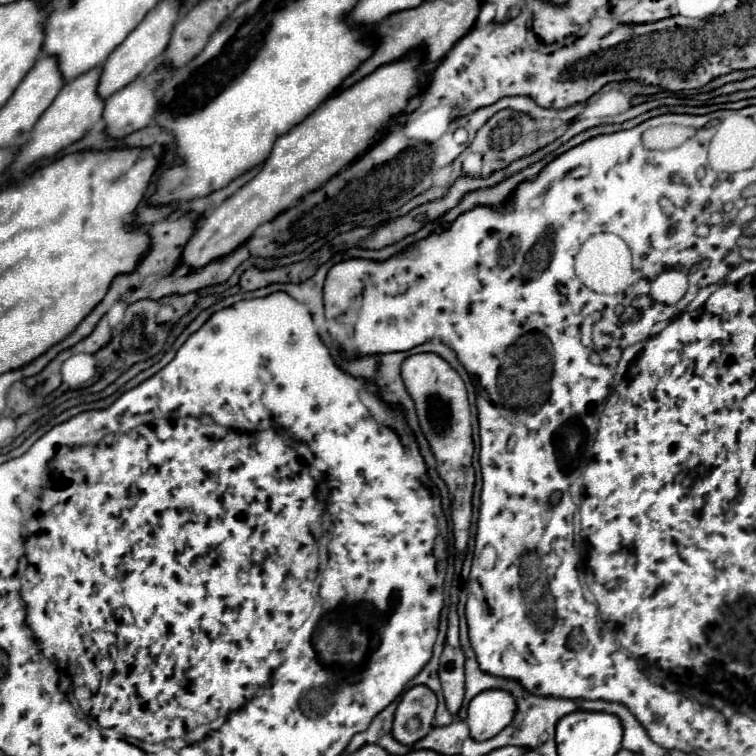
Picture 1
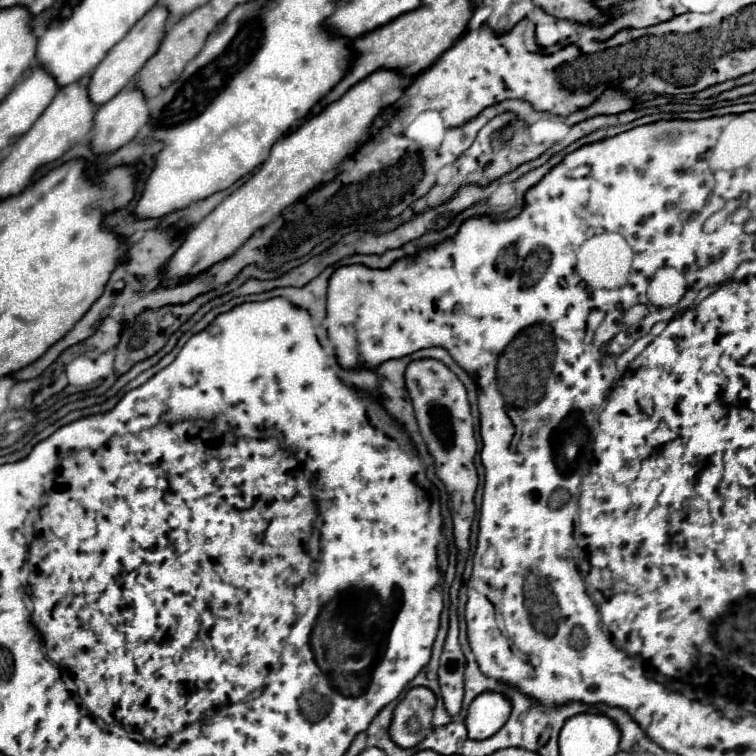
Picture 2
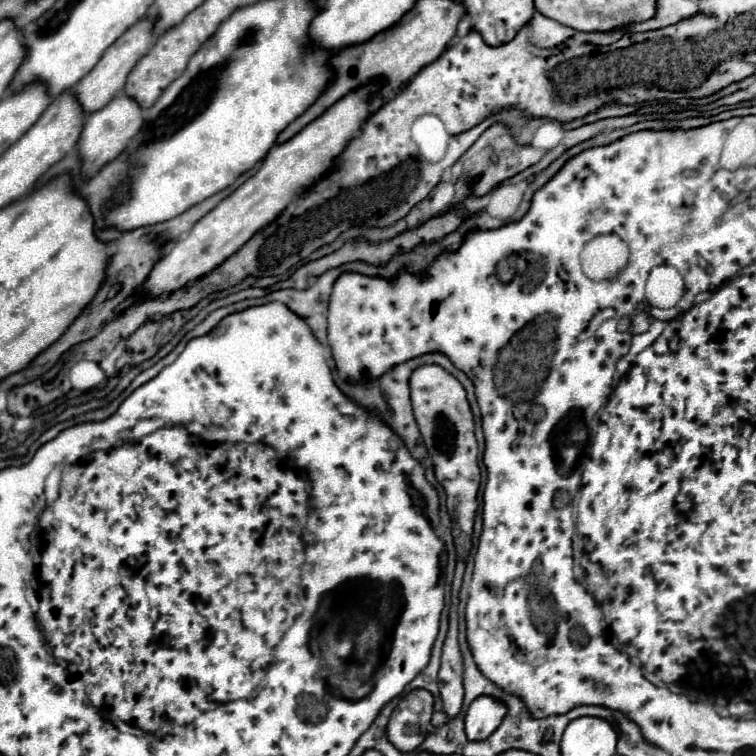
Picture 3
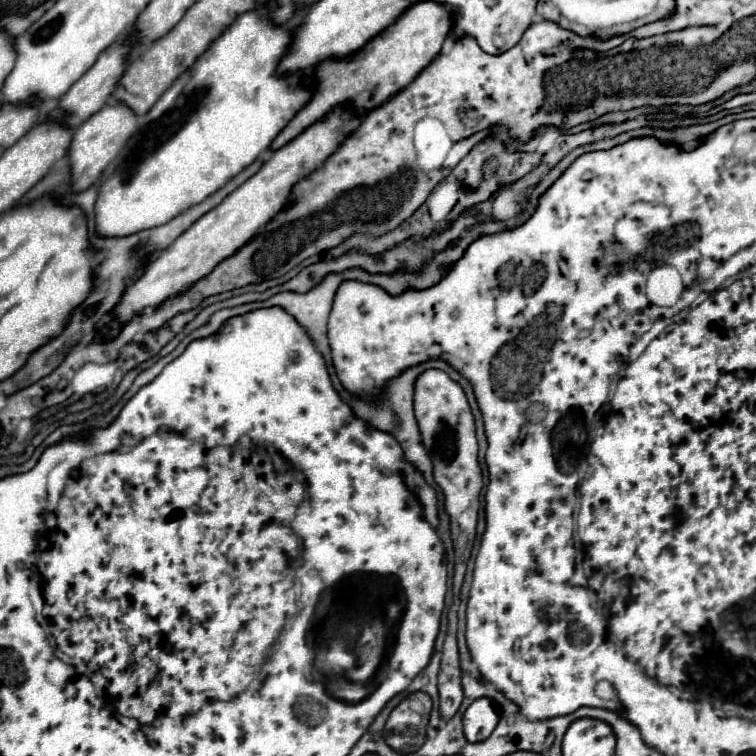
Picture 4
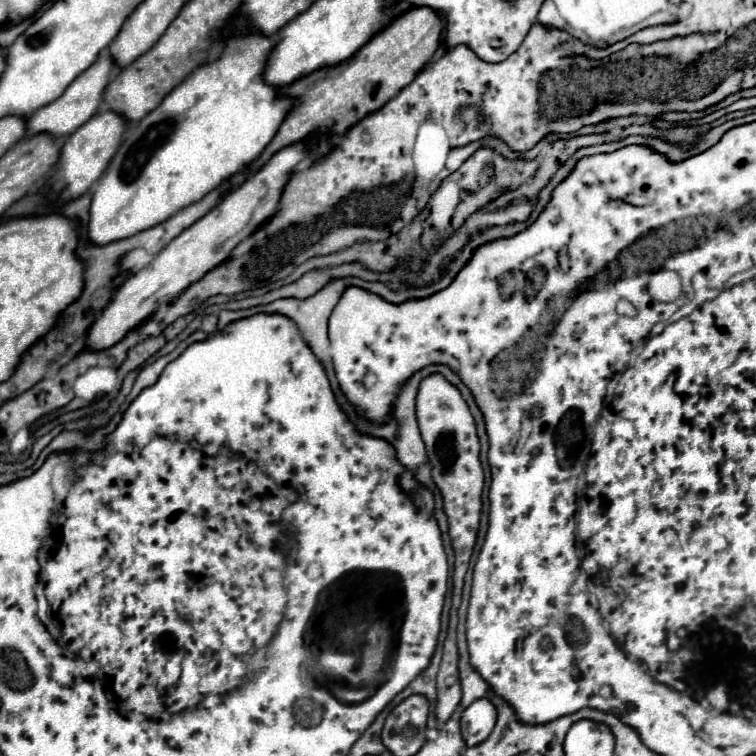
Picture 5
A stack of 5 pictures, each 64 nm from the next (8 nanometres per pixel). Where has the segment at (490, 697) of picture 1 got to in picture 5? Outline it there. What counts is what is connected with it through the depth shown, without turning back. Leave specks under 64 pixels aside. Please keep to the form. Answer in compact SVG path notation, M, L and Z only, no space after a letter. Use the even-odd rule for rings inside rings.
M480 698L472 702L464 712L462 712L462 736L468 746L476 746L484 742L494 724L496 724L496 708L488 698Z

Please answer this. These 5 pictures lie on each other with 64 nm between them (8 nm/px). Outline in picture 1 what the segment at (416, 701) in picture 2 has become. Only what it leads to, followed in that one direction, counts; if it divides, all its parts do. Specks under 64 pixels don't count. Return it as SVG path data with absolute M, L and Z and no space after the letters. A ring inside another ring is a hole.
M412 686L398 702L392 734L398 742L412 746L432 730L436 696L428 686Z

